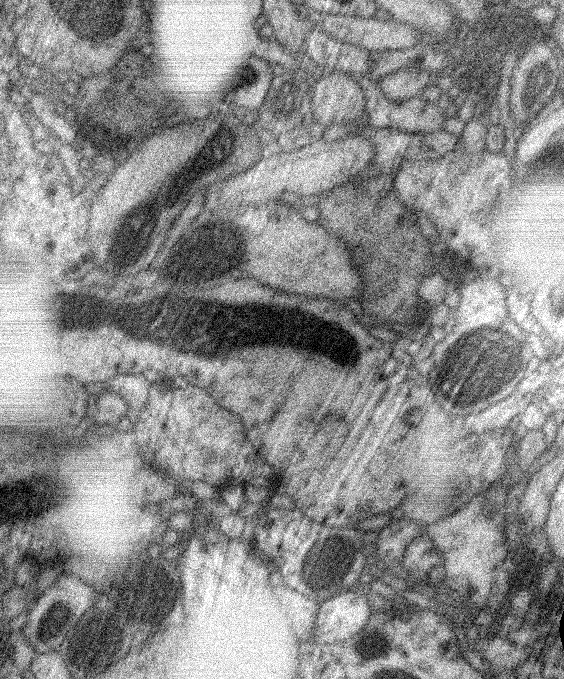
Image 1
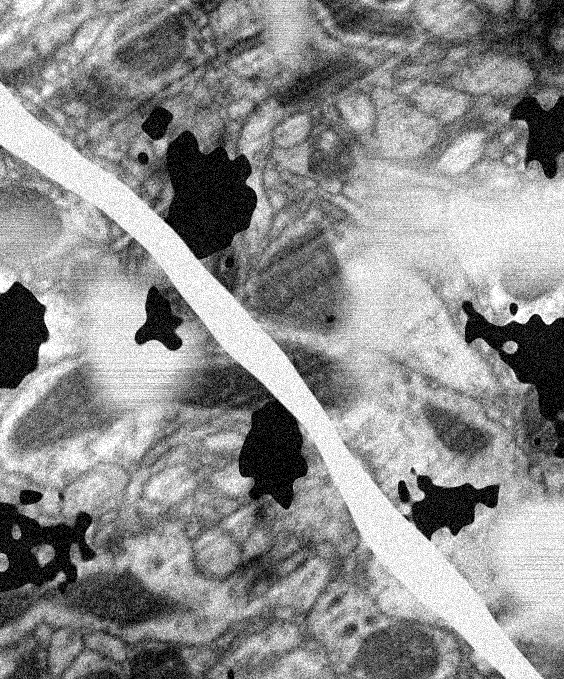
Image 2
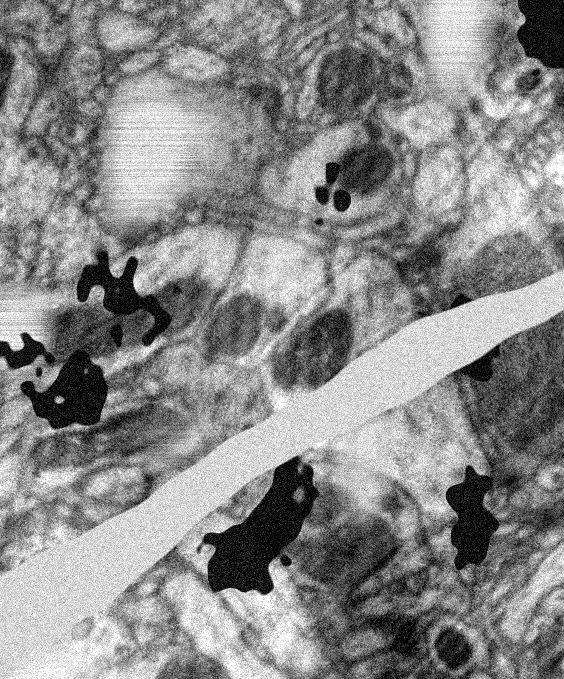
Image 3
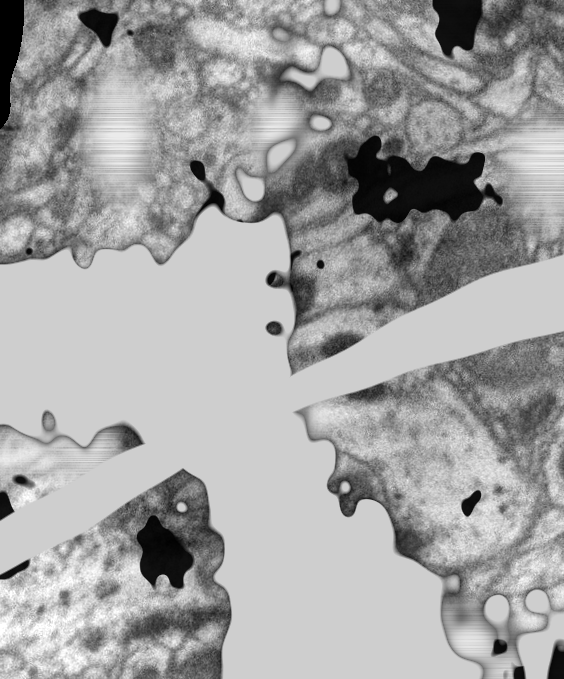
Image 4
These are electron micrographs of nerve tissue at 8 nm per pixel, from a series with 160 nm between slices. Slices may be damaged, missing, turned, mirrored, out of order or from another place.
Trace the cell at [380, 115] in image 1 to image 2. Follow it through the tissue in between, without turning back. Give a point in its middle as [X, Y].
[490, 173]

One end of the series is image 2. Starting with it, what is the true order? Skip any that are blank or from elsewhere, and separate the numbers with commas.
2, 1, 4, 3

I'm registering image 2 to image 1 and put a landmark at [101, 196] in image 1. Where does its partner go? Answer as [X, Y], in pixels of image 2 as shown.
[145, 261]

